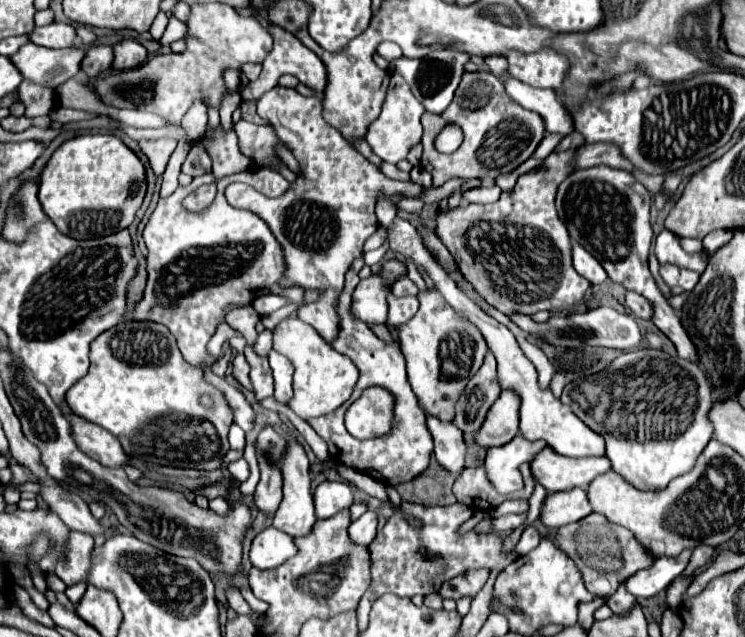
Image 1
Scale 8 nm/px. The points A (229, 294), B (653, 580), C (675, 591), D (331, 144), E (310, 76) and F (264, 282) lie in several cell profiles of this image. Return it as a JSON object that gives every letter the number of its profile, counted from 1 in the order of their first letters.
{"A":1,"B":2,"C":3,"D":4,"E":5,"F":1}

